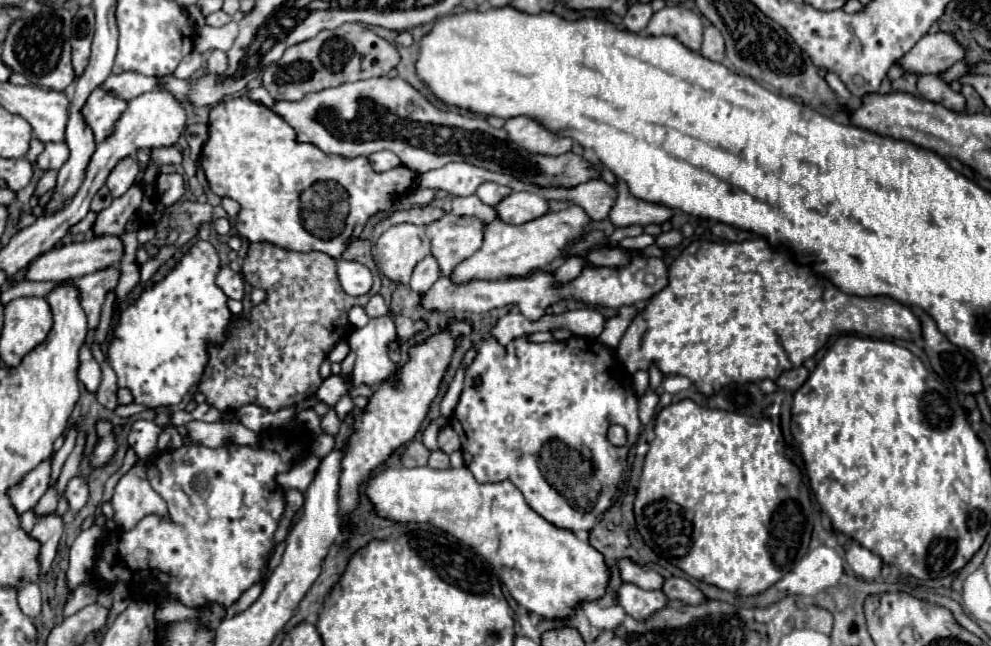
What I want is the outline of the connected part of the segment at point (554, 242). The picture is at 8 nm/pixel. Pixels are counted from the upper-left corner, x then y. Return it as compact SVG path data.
M571 205L559 213L547 213L539 219L527 221L523 225L509 225L509 223L495 219L485 227L485 237L483 237L481 249L477 253L473 253L469 259L461 261L453 269L451 281L453 283L471 283L473 279L523 277L531 271L543 269L553 259L561 257L565 245L571 239L579 237L587 225L589 225L587 213L577 205Z

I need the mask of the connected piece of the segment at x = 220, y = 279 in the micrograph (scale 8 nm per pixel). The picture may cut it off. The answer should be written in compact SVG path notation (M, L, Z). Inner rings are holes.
M221 267L219 275L217 275L217 285L231 299L241 301L245 297L245 281L243 281L243 277L239 273L231 271L231 267Z

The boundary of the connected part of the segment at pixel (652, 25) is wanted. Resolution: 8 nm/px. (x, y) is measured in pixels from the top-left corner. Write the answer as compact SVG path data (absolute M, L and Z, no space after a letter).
M681 5L663 7L651 17L643 35L673 35L691 51L699 51L703 39L703 21L699 15Z

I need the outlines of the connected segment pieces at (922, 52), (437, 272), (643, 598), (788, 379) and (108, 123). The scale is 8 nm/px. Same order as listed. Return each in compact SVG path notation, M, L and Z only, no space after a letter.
M928 33L899 61L905 71L915 75L945 73L957 61L963 61L967 47L961 47L949 33Z
M427 255L413 271L411 275L411 289L419 295L423 295L425 291L429 291L429 287L433 287L433 283L437 283L437 279L441 277L441 269L437 267L437 259L433 255Z
M623 583L617 595L619 605L627 611L627 615L639 621L667 605L667 597L661 591L647 591L633 583Z
M799 367L799 369L789 369L789 371L785 371L775 383L777 383L779 389L787 389L787 391L795 393L797 387L801 387L801 383L805 383L807 375L809 375L809 373L807 373L807 369L803 369L803 367Z
M97 87L89 99L85 101L85 107L81 107L81 115L85 115L85 123L93 129L97 143L103 141L109 133L113 123L119 119L119 115L125 111L127 103L109 95L101 87Z

